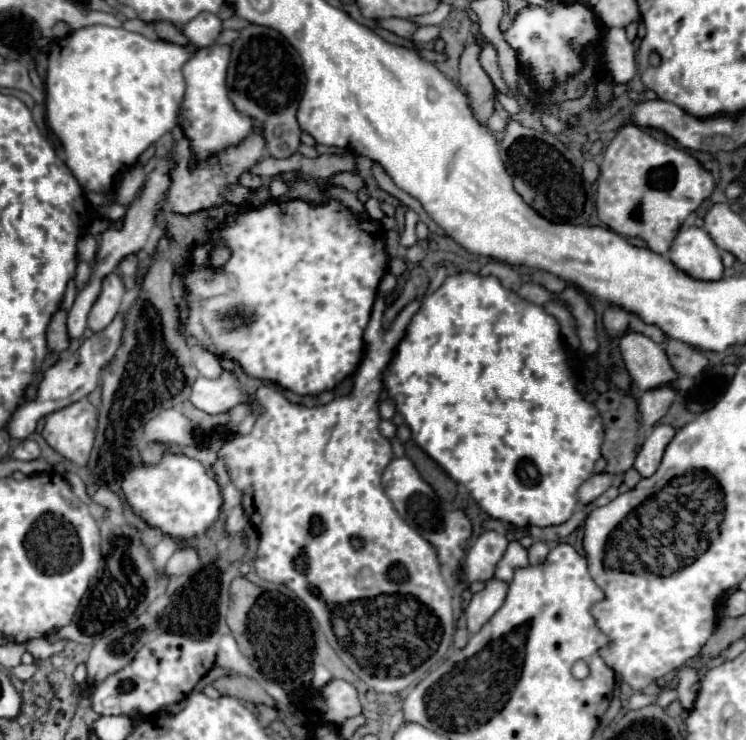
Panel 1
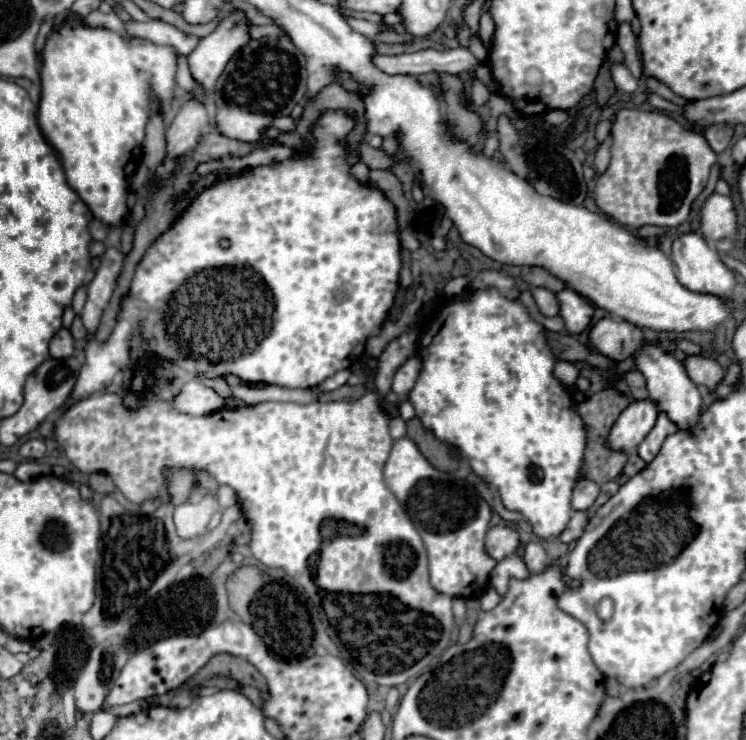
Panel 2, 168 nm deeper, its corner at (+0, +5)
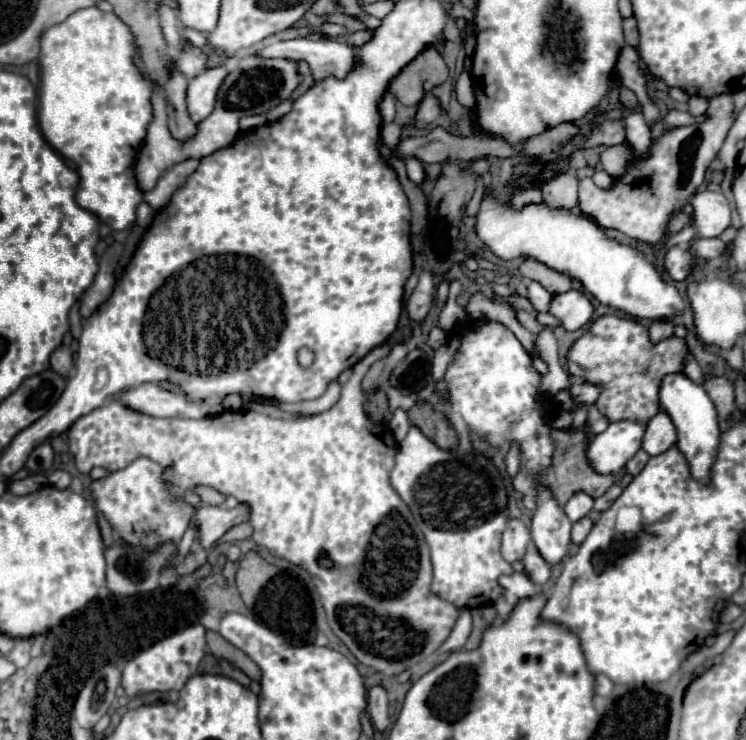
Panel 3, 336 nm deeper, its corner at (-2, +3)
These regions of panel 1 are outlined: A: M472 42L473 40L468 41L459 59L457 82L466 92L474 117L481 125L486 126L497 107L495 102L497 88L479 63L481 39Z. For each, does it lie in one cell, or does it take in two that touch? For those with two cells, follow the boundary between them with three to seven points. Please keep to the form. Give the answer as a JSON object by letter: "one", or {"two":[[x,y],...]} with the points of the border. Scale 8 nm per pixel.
{"A":"one"}

